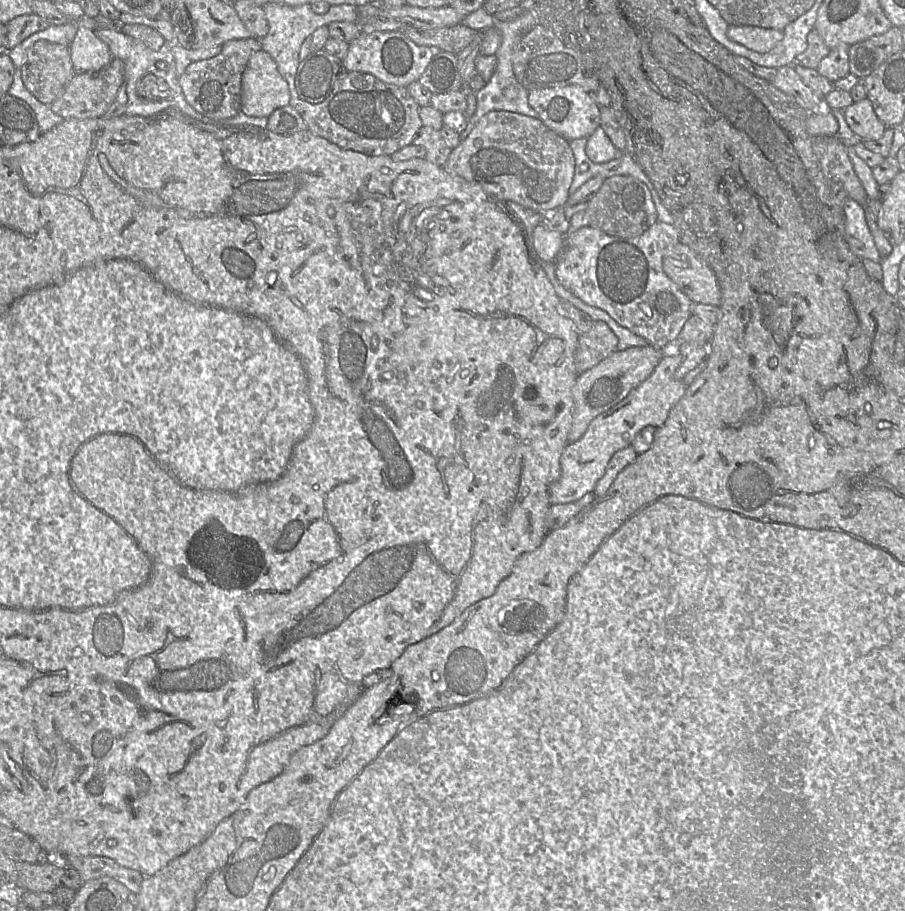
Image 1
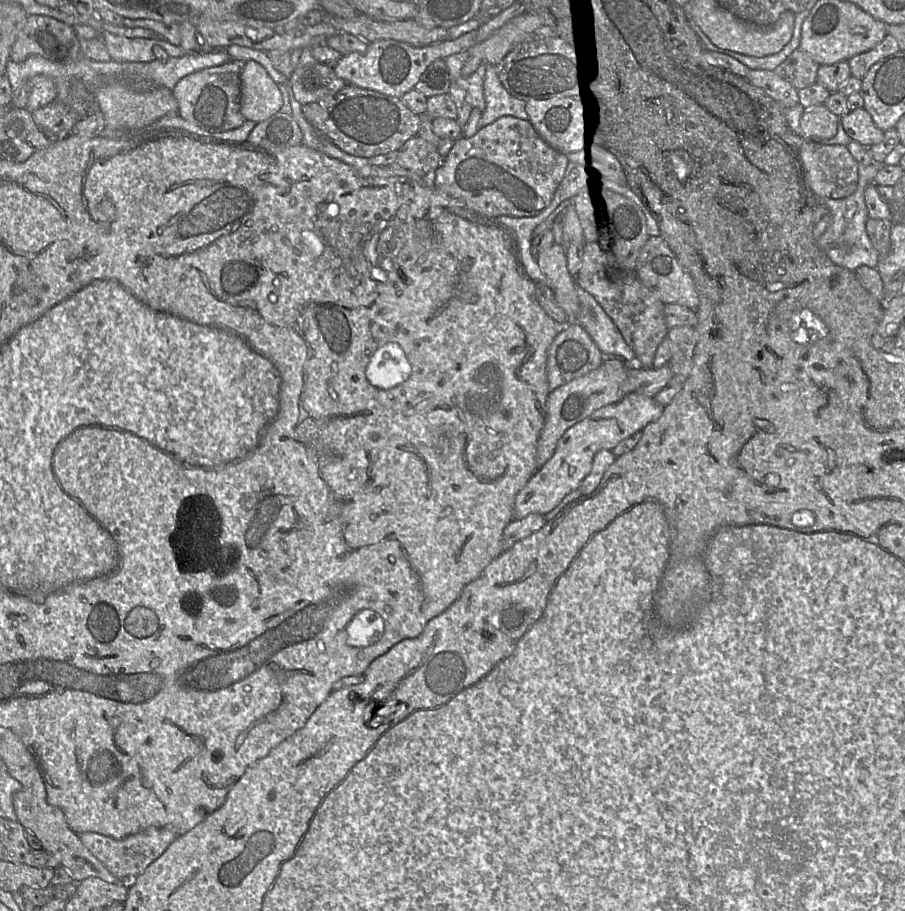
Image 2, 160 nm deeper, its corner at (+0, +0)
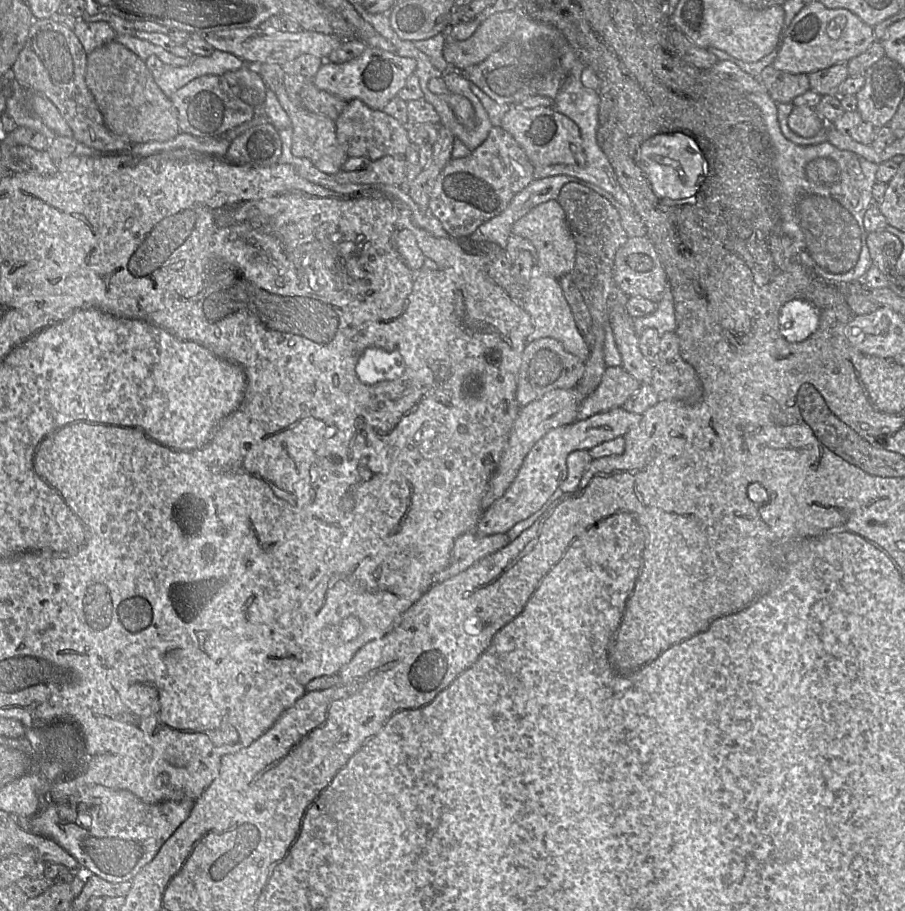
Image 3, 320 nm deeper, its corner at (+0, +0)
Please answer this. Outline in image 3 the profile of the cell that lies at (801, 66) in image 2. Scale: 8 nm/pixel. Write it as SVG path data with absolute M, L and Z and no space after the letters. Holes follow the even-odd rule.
M772 65L757 77L776 103L791 103L795 97L810 89L807 74L792 74L775 69Z

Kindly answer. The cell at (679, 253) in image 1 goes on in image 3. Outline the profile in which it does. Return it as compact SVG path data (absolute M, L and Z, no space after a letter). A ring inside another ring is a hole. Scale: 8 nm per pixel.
M647 236L629 238L618 250L614 279L628 297L642 297L655 303L669 286L659 256Z

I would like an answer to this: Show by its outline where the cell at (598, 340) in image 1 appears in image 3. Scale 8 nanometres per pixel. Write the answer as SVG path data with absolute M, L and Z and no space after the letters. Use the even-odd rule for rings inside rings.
M545 337L528 342L518 372L516 399L522 407L552 390L574 388L584 371L584 361L567 352L556 339Z

